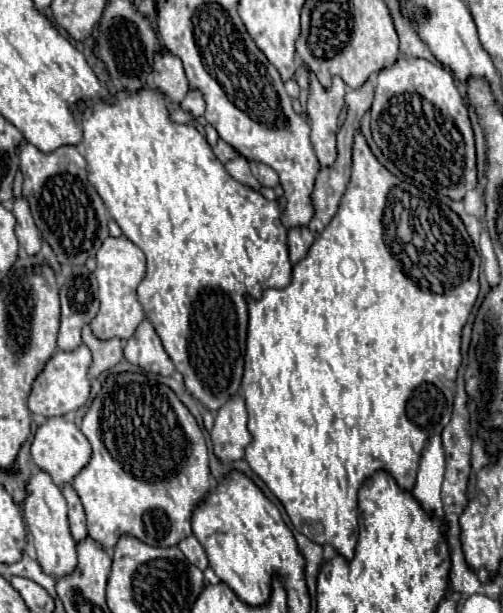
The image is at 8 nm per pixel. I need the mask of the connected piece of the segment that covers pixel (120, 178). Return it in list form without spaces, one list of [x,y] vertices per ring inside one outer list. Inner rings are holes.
[[[145,86],[143,90],[139,90],[135,94],[123,90],[113,98],[113,104],[95,102],[93,106],[89,106],[83,112],[81,126],[83,126],[83,144],[85,144],[85,160],[87,160],[89,182],[97,188],[97,194],[103,198],[111,218],[123,230],[123,236],[129,238],[135,246],[139,246],[143,250],[143,254],[147,256],[147,274],[145,274],[145,280],[137,288],[137,298],[139,298],[139,302],[145,310],[145,316],[151,320],[153,328],[157,330],[157,334],[163,342],[163,348],[167,350],[169,358],[173,360],[177,372],[183,376],[183,384],[185,384],[187,392],[191,392],[191,396],[195,400],[199,400],[209,412],[217,412],[225,402],[229,402],[229,398],[237,396],[239,390],[241,390],[243,362],[245,362],[245,330],[247,330],[247,322],[249,322],[249,310],[247,310],[249,306],[247,306],[245,296],[253,298],[255,288],[267,290],[267,288],[289,286],[289,278],[293,276],[291,274],[293,264],[289,260],[289,250],[287,250],[287,228],[281,224],[279,204],[265,200],[253,188],[233,180],[227,174],[227,170],[223,168],[223,164],[215,158],[207,140],[193,126],[175,124],[175,122],[169,120],[163,94],[157,92],[157,90],[151,90],[149,86]]]

